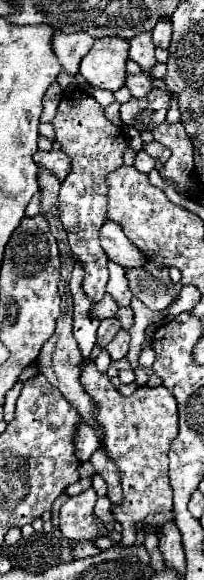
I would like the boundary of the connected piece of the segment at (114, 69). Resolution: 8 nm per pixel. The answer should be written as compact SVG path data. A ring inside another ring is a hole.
M118 37L96 39L88 55L82 59L80 73L92 85L118 91L126 81L126 61L130 43Z

